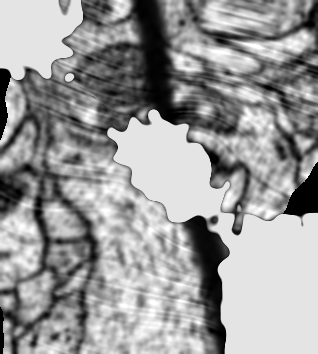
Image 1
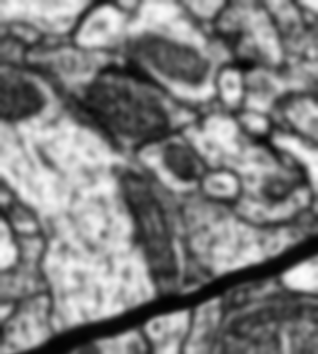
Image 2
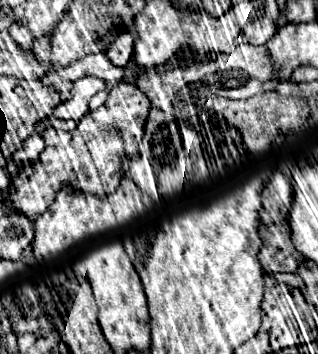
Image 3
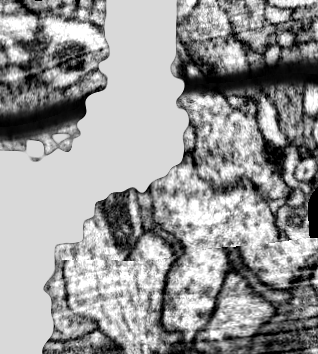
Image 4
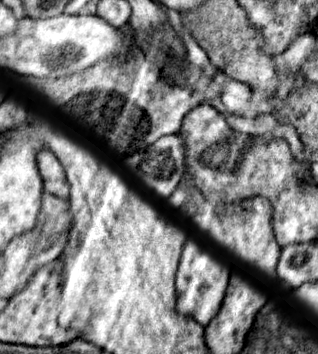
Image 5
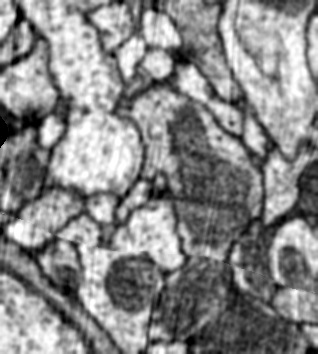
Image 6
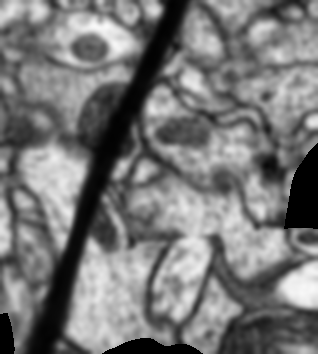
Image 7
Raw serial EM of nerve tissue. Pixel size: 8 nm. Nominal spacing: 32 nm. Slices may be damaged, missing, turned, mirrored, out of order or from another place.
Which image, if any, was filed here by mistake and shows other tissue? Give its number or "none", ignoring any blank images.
6

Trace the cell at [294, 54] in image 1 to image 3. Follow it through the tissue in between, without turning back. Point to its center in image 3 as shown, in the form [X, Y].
[19, 34]

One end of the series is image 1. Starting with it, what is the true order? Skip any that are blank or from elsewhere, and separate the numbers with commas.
1, 5, 7, 3, 4, 2

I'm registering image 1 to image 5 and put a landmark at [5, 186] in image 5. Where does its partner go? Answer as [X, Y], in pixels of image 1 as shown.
[2, 239]

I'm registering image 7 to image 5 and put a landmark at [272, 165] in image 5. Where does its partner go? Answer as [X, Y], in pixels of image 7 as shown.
[239, 144]

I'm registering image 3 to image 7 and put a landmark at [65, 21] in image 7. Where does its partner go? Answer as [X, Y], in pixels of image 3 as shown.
[259, 54]

